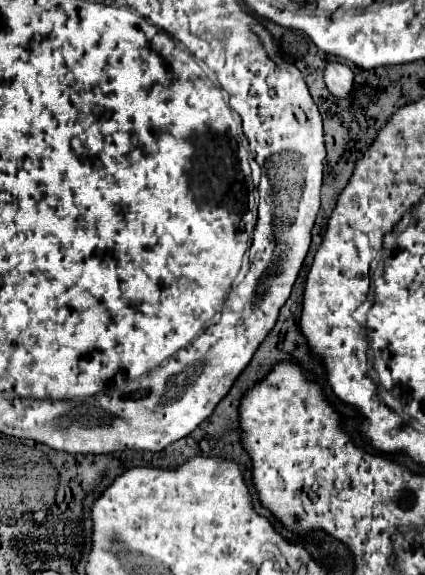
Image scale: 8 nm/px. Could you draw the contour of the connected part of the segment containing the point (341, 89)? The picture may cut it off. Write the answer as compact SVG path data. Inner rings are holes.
M328 63L324 81L328 91L340 99L346 99L354 91L354 73L344 63Z

